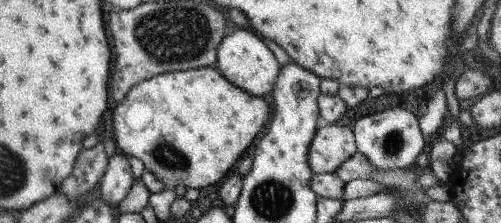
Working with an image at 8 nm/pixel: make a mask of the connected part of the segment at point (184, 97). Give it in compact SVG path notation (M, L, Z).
M205 66L203 69L193 69L187 71L178 72L167 72L164 74L159 74L149 81L143 81L143 83L138 83L134 85L123 98L122 102L115 107L111 113L113 136L112 139L116 144L116 150L125 157L136 157L143 163L144 169L152 173L159 182L164 186L164 189L173 190L175 185L184 185L185 188L197 188L203 189L203 187L209 187L221 181L227 175L229 175L239 160L247 154L249 150L252 149L253 139L257 133L261 133L261 129L264 129L263 125L268 123L270 119L269 105L263 100L262 97L252 96L250 93L244 92L239 89L236 85L229 83L214 67Z

